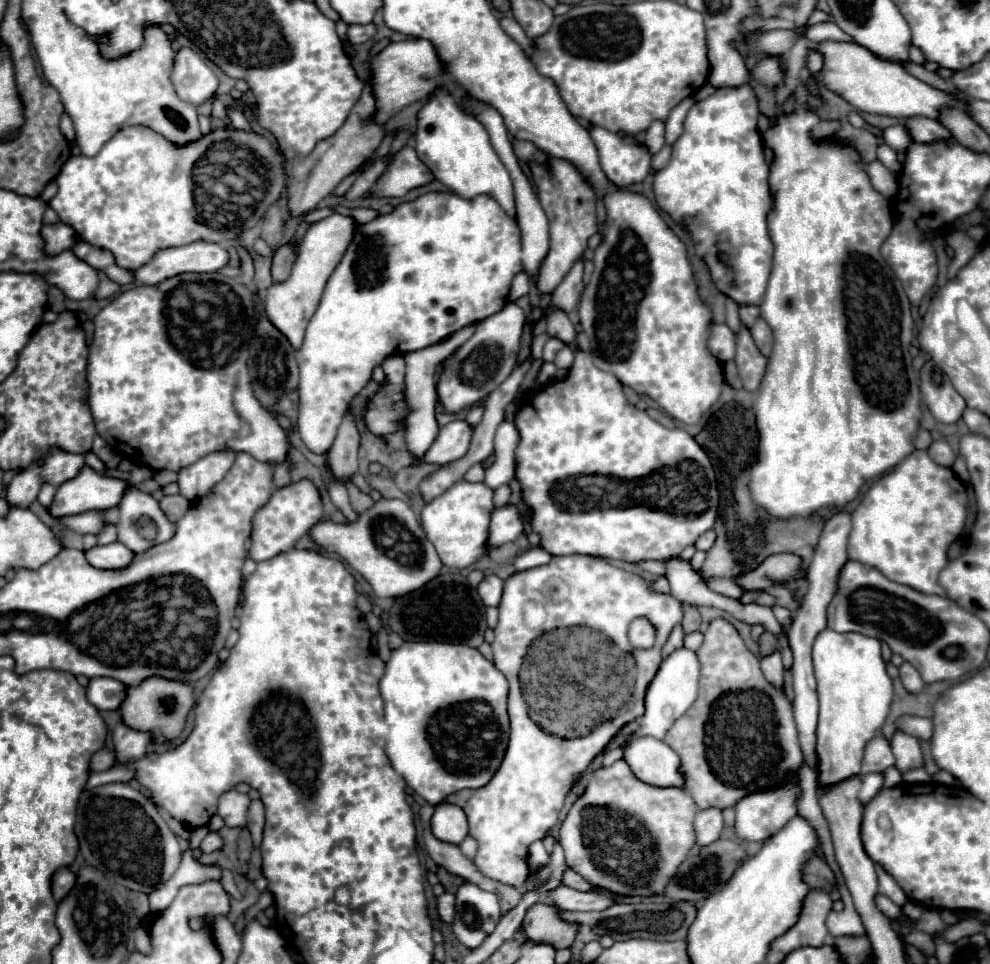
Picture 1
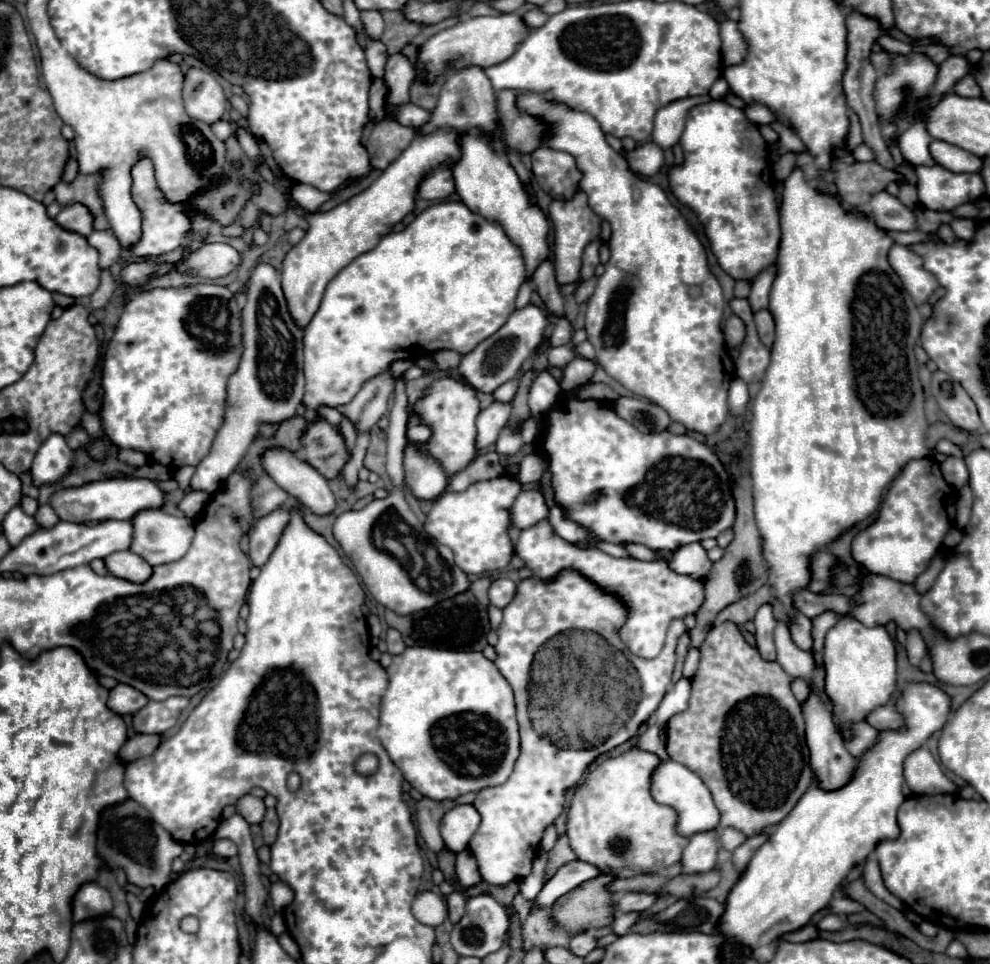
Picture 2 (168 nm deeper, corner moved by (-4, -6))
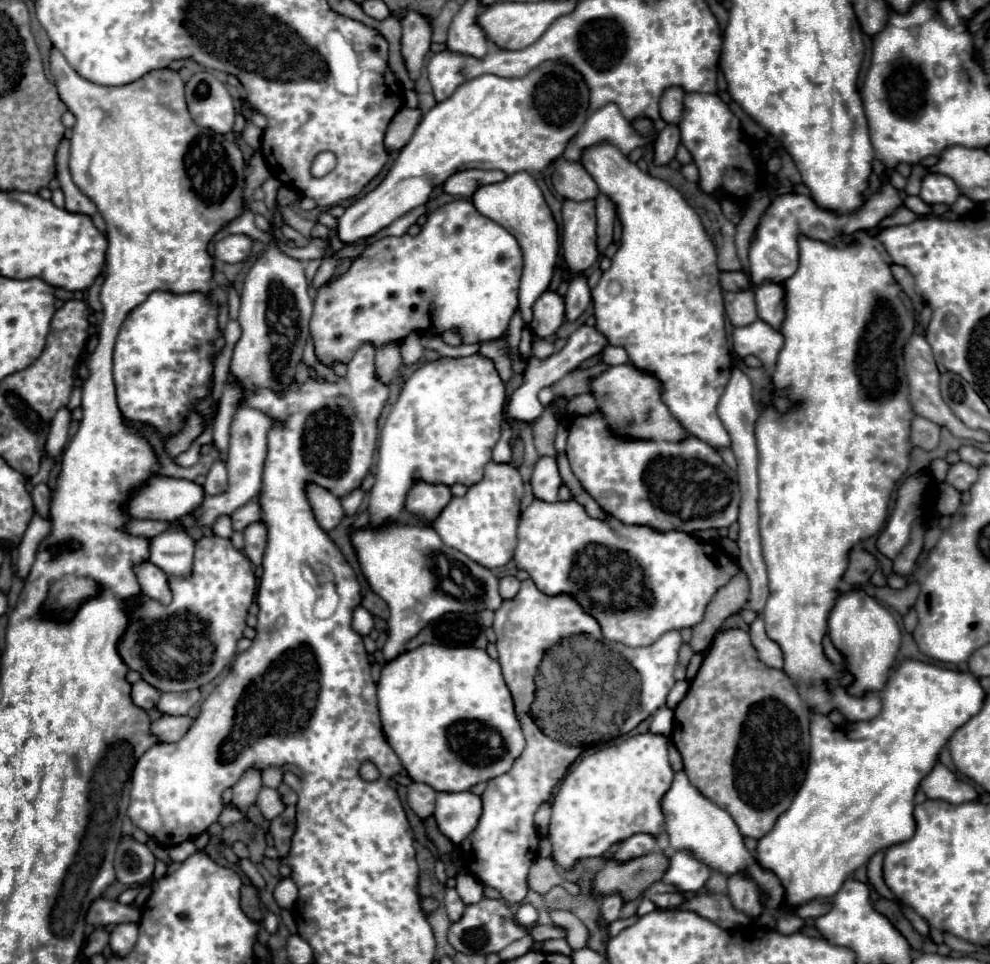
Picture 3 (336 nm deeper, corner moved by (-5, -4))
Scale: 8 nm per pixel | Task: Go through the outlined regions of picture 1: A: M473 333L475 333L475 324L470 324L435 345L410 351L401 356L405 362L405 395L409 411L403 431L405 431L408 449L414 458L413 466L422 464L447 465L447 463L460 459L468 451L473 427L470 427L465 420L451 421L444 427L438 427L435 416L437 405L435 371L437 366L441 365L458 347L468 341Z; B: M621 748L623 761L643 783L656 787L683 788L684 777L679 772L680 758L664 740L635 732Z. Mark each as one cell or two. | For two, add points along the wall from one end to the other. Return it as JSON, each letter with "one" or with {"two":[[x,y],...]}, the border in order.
{"A":{"two":[[439,428],[437,435],[423,455],[414,458]]},"B":"one"}

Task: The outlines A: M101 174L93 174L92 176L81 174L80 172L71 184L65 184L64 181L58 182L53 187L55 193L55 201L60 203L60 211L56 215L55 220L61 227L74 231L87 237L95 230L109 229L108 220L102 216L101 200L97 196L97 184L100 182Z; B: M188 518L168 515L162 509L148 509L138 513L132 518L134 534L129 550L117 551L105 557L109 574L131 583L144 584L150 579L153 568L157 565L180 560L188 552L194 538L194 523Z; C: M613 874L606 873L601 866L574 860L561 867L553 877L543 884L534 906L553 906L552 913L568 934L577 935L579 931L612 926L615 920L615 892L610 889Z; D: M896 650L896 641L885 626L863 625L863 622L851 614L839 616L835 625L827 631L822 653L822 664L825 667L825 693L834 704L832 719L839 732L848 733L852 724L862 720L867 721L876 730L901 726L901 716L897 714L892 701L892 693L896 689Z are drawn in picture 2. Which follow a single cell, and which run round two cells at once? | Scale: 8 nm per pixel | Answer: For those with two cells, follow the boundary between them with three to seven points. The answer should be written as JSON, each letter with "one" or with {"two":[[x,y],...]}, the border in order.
{"A":{"two":[[60,205],[70,201],[81,201],[94,215],[94,230]]},"B":{"two":[[128,550],[139,554],[153,567]]},"C":{"two":[[604,872],[578,884],[566,892],[553,906]]},"D":{"two":[[891,701],[871,709],[864,716],[865,719]]}}

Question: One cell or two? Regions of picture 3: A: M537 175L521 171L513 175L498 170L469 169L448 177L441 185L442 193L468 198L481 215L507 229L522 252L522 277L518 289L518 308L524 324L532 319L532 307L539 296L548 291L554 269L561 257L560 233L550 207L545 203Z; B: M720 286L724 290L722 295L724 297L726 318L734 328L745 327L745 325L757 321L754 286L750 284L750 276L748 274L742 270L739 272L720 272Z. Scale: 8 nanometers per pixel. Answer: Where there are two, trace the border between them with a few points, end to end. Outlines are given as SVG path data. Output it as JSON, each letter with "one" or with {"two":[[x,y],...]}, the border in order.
{"A":{"two":[[507,177],[497,182],[480,185],[472,193],[471,198]]},"B":{"two":[[750,284],[744,290],[724,292]]}}

